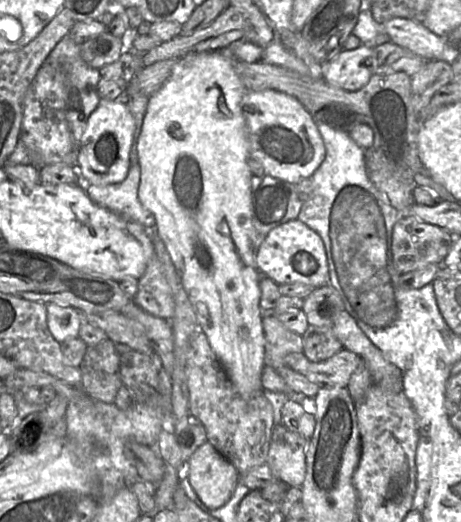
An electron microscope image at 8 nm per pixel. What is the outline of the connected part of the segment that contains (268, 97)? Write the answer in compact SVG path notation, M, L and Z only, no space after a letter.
M272 89L248 91L243 99L250 158L258 161L265 174L294 183L311 177L325 157L325 145L318 131L316 120L294 97Z

